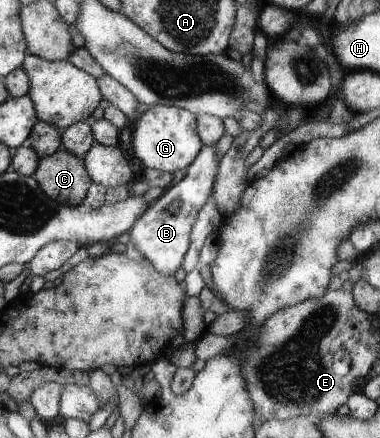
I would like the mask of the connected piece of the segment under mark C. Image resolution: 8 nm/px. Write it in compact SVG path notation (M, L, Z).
M64 149L40 159L34 177L41 190L61 205L80 206L93 185L85 161Z

